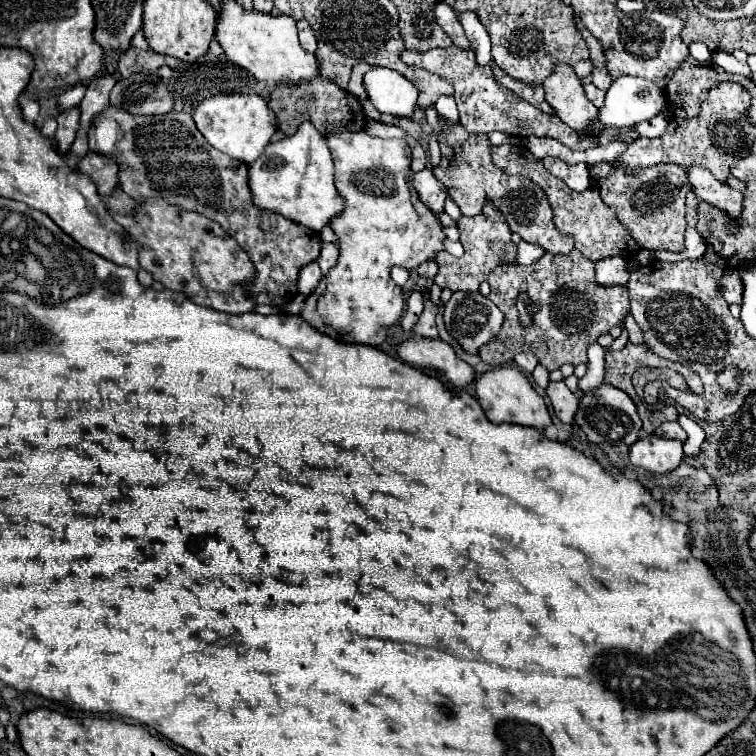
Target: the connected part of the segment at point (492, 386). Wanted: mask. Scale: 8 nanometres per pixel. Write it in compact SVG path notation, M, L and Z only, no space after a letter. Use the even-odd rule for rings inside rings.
M498 366L494 370L488 370L474 378L476 398L486 412L486 418L494 424L520 424L520 426L532 426L532 428L544 428L550 426L550 414L544 404L544 398L532 388L530 380L514 366Z

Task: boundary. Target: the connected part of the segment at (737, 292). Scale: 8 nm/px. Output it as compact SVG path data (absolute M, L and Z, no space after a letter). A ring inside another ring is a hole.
M728 270L722 278L720 278L720 292L722 298L728 304L740 304L742 300L742 282L736 270Z

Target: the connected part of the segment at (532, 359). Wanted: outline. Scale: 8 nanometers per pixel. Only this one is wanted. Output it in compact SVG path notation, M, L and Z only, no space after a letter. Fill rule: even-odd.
M522 352L522 354L514 356L514 362L516 362L516 366L518 366L522 372L526 372L526 374L530 374L530 372L536 368L536 364L538 364L538 360L536 360L536 356L534 356L532 352Z

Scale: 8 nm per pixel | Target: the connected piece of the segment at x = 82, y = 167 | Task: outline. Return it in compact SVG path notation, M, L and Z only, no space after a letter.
M88 152L76 166L76 172L86 174L98 188L100 196L112 194L114 186L118 184L118 164L114 164L112 158Z

